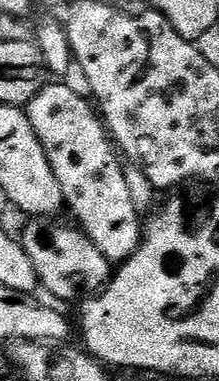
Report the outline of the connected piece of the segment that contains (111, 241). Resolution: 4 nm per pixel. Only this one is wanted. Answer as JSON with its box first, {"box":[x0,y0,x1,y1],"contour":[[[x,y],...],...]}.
{"box":[26,84,142,264],"contour":[[[49,84],[30,100],[26,113],[30,124],[34,128],[34,136],[42,144],[46,152],[46,160],[50,160],[50,168],[54,168],[54,176],[58,176],[58,184],[62,184],[64,205],[76,219],[75,225],[84,231],[85,236],[106,256],[106,260],[113,264],[125,262],[140,246],[142,237],[142,218],[136,211],[136,198],[132,195],[132,186],[120,167],[121,155],[114,145],[97,107],[87,97],[83,98],[76,90],[64,86],[68,84]]]}

